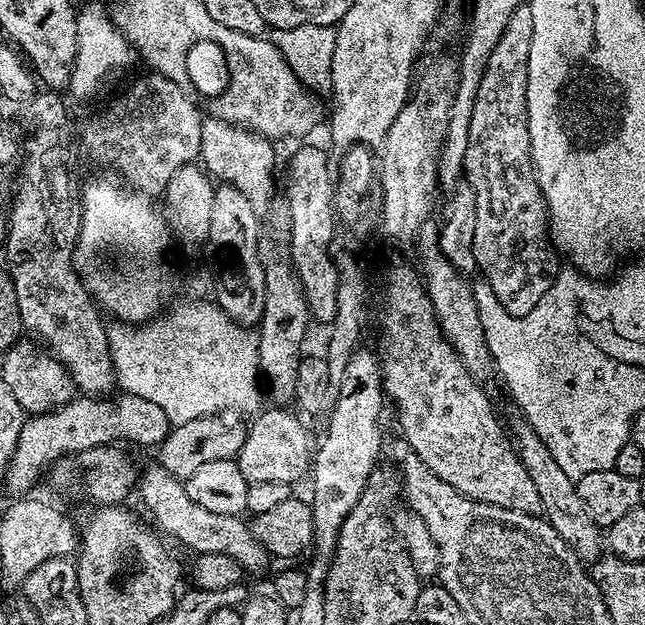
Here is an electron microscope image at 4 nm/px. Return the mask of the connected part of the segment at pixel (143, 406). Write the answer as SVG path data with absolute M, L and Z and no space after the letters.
M127 394L117 397L117 400L73 398L71 402L52 412L43 412L40 416L25 419L22 434L18 434L18 446L8 463L6 479L9 490L20 492L16 494L31 493L28 491L39 482L43 472L45 475L57 460L77 452L112 446L120 442L116 440L129 440L132 444L155 449L172 431L173 424L155 402Z

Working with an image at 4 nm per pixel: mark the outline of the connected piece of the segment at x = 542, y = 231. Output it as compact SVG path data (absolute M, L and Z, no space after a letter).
M521 2L518 10L510 14L498 46L486 62L486 71L478 86L478 98L474 98L474 114L470 114L470 140L466 146L464 171L466 180L476 191L477 221L474 229L473 252L479 275L488 281L498 302L515 316L525 316L538 306L538 301L556 281L562 264L556 261L557 249L550 239L548 203L536 181L536 169L532 167L532 143L528 129L526 110L526 82L530 60L530 37L534 34L534 18L527 2Z

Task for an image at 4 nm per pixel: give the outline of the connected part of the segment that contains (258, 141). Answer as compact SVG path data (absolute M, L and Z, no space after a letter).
M215 118L202 119L202 146L200 160L209 176L217 181L230 184L242 190L246 198L250 198L250 206L254 206L254 214L261 218L272 208L272 199L278 194L278 184L272 177L272 167L276 164L277 145L251 132L248 128L240 128L225 120Z

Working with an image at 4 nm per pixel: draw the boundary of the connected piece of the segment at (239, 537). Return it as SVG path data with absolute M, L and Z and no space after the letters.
M152 462L145 472L139 473L139 492L145 510L152 515L151 523L165 537L173 536L182 547L189 548L192 554L227 554L229 558L239 562L245 573L260 572L270 563L268 552L262 546L262 542L254 538L247 519L230 514L214 514L198 506L198 502L193 502L190 494L186 494L184 481L171 476L159 462Z

